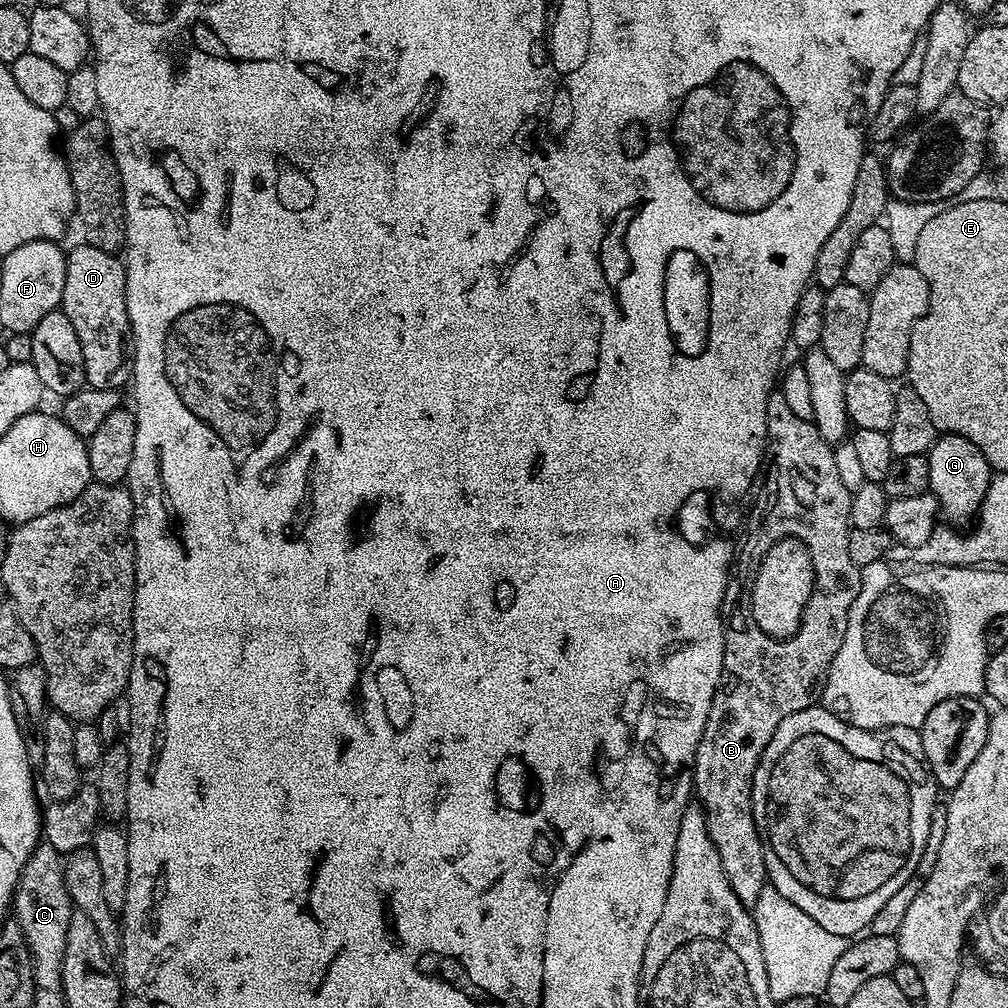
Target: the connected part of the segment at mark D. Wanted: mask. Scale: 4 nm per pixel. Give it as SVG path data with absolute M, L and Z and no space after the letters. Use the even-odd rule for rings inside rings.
M80 242L77 248L68 248L64 257L66 262L66 286L62 286L60 308L70 318L74 331L82 348L84 363L84 378L89 388L123 389L132 379L132 357L134 345L132 342L132 323L126 310L126 274L124 260L119 255L98 250L94 245Z

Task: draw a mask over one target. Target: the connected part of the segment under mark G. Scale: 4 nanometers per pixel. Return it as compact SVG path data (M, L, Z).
M944 434L932 443L926 455L930 462L930 491L940 503L943 519L952 526L975 521L994 475L982 450L966 438Z

